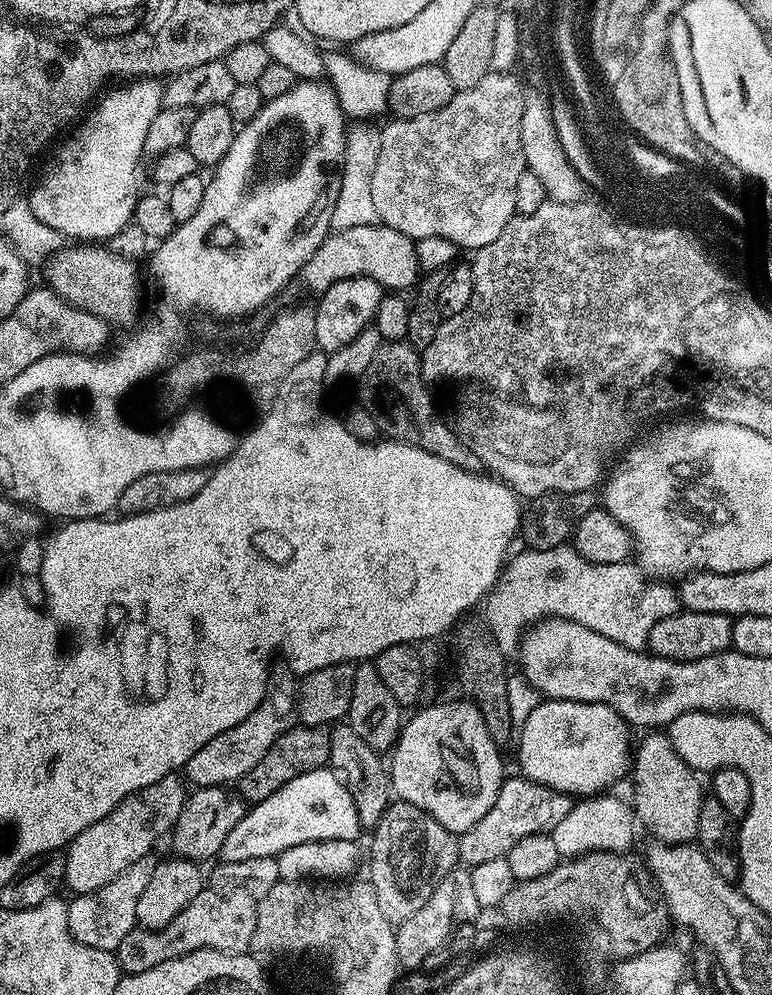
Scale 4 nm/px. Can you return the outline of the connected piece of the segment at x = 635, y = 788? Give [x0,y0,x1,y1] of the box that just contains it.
[630,730,706,844]

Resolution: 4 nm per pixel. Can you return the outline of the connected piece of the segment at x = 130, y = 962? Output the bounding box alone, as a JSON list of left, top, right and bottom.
[114,892,258,974]

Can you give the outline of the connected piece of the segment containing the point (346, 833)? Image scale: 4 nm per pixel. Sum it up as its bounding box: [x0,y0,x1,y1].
[218,766,361,862]

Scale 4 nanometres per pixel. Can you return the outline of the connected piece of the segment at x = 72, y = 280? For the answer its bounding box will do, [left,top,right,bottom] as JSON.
[47,242,140,326]

